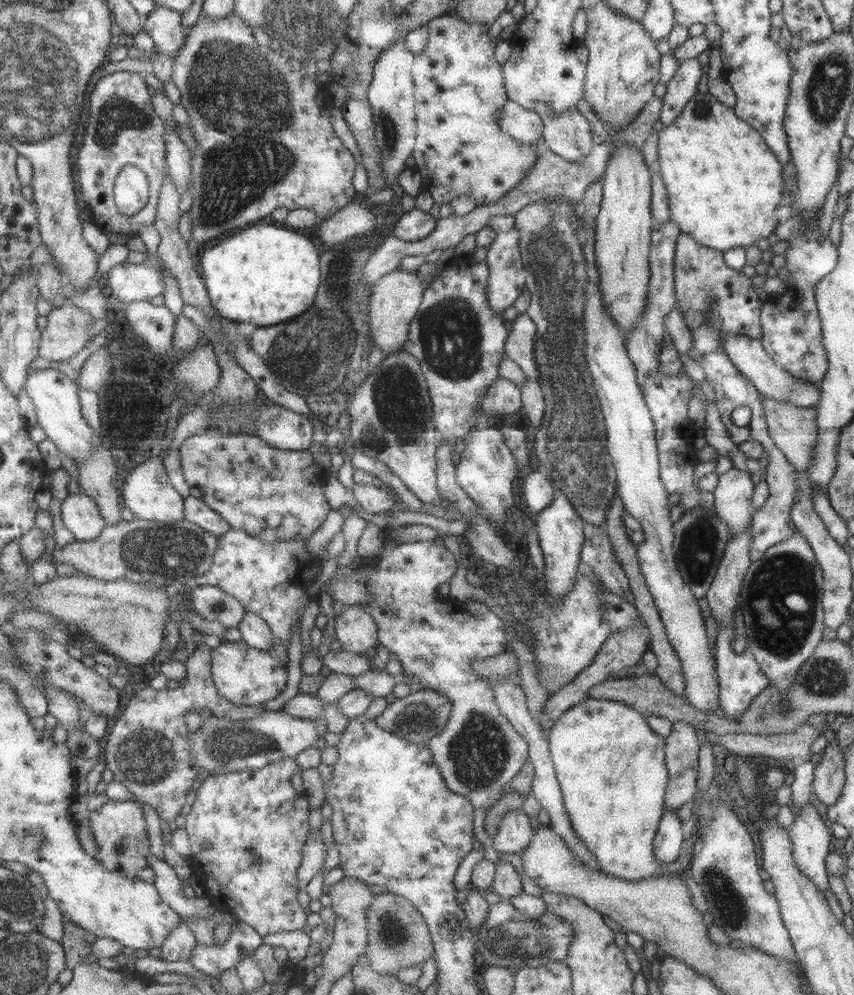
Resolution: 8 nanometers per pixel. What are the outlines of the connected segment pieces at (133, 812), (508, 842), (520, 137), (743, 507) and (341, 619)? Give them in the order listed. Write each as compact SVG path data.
M108 801L89 814L89 823L93 829L94 841L97 844L98 862L110 872L123 872L130 878L137 878L139 870L149 868L148 855L151 854L151 842L147 834L145 810L138 802Z
M521 810L509 812L493 839L493 849L498 853L518 854L531 845L534 836L529 816Z
M507 99L503 107L499 126L505 135L521 144L535 144L543 140L545 122L542 116L511 99Z
M733 468L717 477L717 485L712 492L713 508L717 518L727 526L729 538L735 538L750 524L754 485L749 474Z
M345 607L336 619L337 640L341 649L364 655L371 646L376 647L379 642L379 625L375 618L361 607Z

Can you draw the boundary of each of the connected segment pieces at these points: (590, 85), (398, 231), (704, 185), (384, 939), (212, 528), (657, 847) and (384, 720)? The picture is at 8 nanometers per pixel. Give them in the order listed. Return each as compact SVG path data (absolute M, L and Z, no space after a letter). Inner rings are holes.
M603 1L591 5L589 9L584 10L584 13L587 25L581 45L584 45L588 50L586 95L584 98L607 131L612 130L613 127L617 127L619 131L619 128L631 123L635 119L635 115L641 111L641 107L653 97L653 87L659 82L661 54L655 48L656 42L651 40L639 21L629 19L621 13L615 13Z
M413 208L411 211L404 213L397 221L393 234L407 241L419 241L433 234L437 228L438 221L433 218L432 214L423 210Z
M708 92L705 94L696 93L687 100L687 104L681 113L679 113L679 116L675 117L669 125L665 125L658 133L657 142L656 166L659 170L659 176L661 176L663 184L665 184L667 200L669 202L668 209L670 212L670 219L674 220L677 226L679 226L681 233L688 234L693 240L703 246L723 252L735 246L745 248L749 245L755 245L760 238L767 238L769 234L774 232L775 225L782 219L783 215L783 212L779 210L777 204L781 199L787 199L783 178L781 178L783 165L775 158L775 154L767 148L767 144L765 144L763 138L761 138L754 128L751 128L747 122L743 122L743 120L735 116L735 112L733 112L732 109L721 104Z
M389 892L375 895L368 910L368 950L366 957L379 973L397 974L397 970L422 966L435 956L435 944L422 912L404 896Z
M191 494L186 498L185 514L189 522L198 524L218 537L223 537L227 531L232 529L229 521L211 508L211 505Z
M666 810L661 816L653 840L655 861L657 863L674 863L685 835L686 828L682 827L676 810Z
M431 689L429 691L411 691L406 697L395 698L383 713L376 719L377 723L389 732L393 732L415 744L428 745L435 736L439 736L451 718L453 701L441 691Z

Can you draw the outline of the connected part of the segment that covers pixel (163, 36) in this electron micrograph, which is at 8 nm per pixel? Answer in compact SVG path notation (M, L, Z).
M157 5L146 19L144 30L152 37L156 52L175 58L181 51L188 34L185 33L188 28L183 28L181 15L167 5Z

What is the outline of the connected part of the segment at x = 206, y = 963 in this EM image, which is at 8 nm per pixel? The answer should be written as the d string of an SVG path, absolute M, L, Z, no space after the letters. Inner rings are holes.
M237 920L232 924L231 938L222 946L199 944L190 958L197 973L217 977L237 967L248 955L253 955L263 942L263 936L253 926Z

